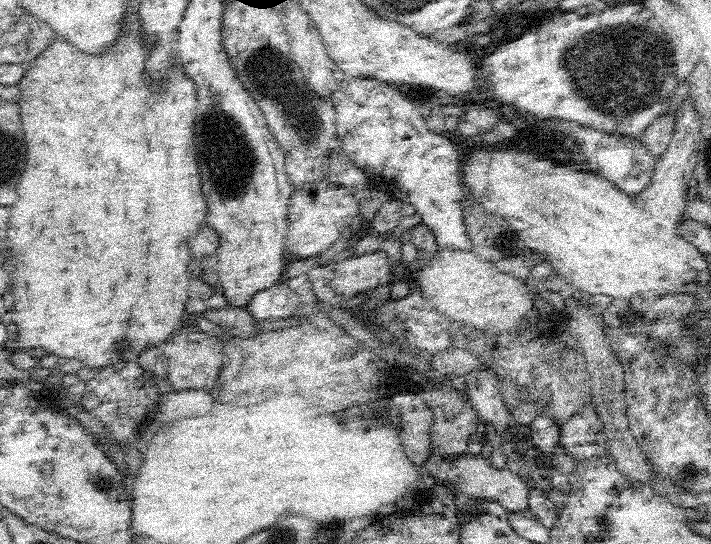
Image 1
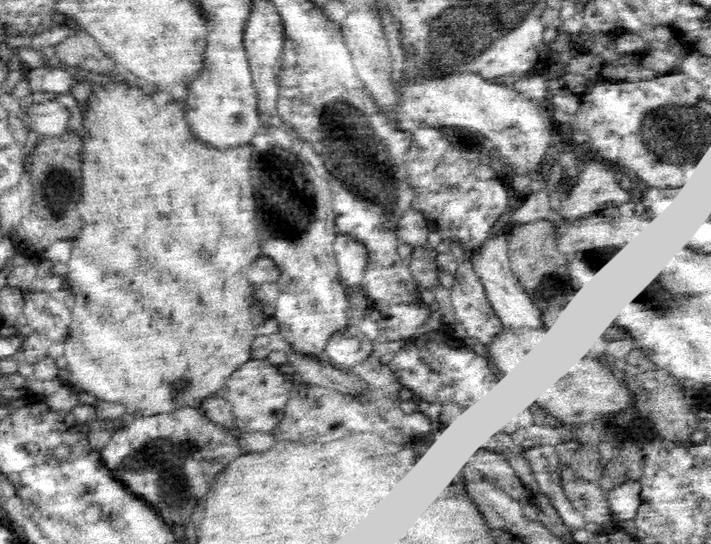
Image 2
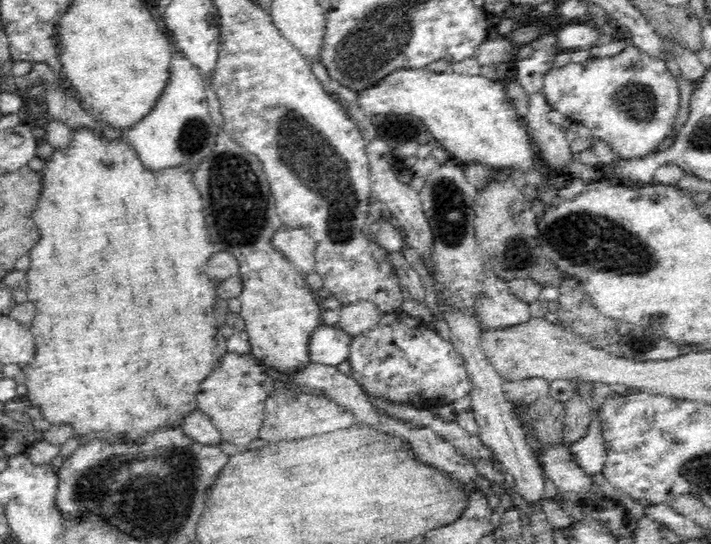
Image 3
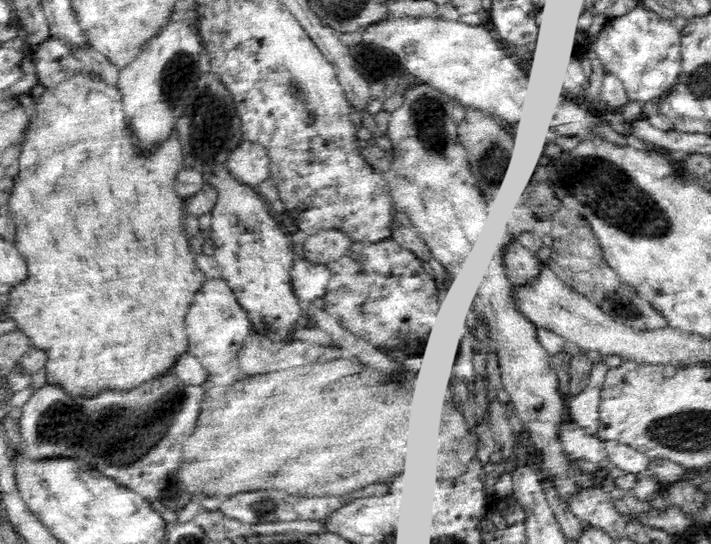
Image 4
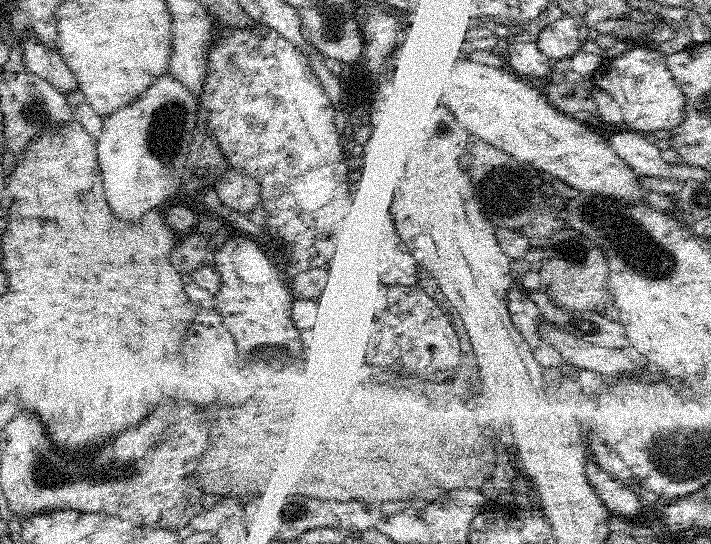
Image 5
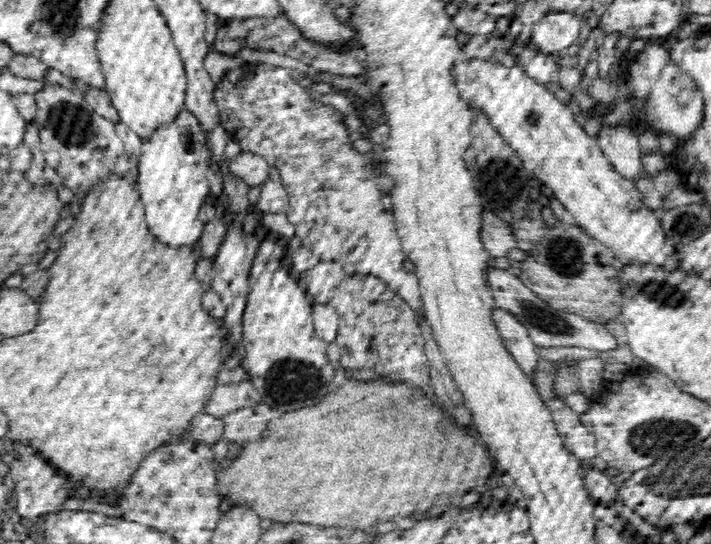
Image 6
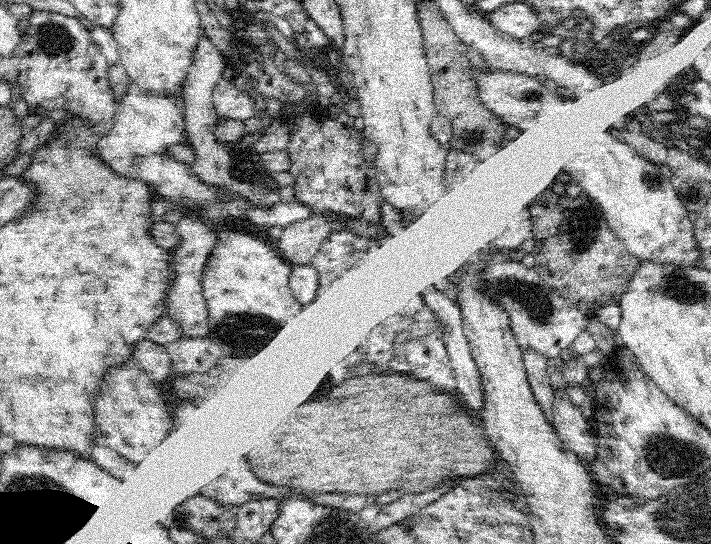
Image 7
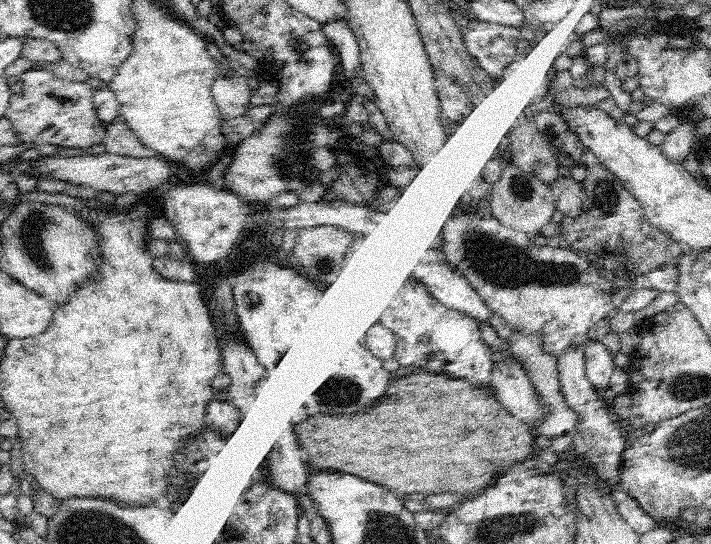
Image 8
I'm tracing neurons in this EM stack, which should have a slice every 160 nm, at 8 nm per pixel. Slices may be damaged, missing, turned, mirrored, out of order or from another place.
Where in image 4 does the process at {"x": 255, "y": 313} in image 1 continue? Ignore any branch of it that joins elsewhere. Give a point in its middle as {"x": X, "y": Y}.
{"x": 309, "y": 280}

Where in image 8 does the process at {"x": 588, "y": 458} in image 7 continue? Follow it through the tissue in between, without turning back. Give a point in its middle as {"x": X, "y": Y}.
{"x": 600, "y": 366}

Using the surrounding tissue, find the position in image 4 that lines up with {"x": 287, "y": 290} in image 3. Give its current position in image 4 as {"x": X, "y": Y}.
{"x": 251, "y": 214}

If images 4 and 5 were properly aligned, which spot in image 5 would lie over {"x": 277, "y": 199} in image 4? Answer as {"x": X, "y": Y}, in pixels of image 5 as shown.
{"x": 275, "y": 242}

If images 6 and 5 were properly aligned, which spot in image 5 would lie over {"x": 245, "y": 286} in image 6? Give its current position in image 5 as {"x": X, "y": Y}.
{"x": 225, "y": 284}

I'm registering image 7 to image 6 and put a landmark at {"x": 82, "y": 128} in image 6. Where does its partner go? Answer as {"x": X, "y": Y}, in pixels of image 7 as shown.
{"x": 67, "y": 38}

